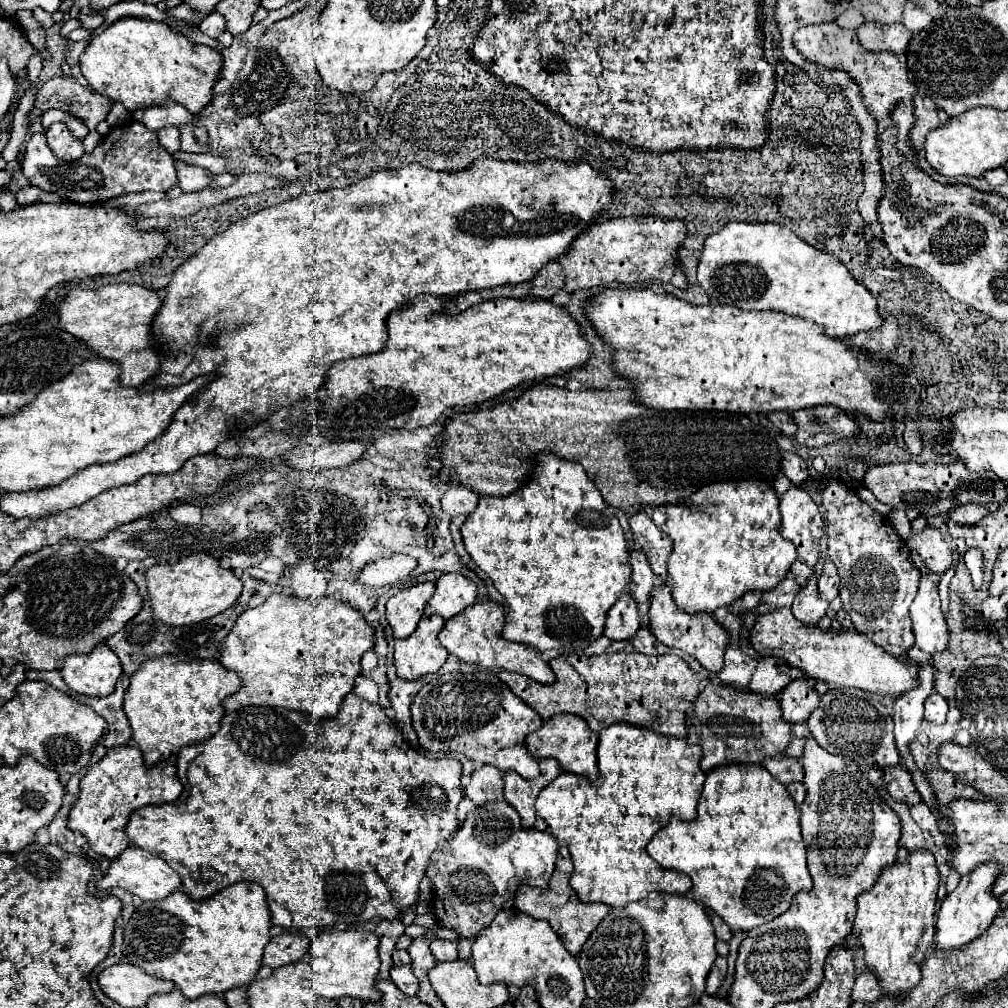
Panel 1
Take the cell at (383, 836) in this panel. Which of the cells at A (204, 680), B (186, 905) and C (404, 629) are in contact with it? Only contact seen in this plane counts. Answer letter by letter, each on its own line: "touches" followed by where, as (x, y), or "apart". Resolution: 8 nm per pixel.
A: touches (209, 736)
B: touches (237, 882)
C: apart

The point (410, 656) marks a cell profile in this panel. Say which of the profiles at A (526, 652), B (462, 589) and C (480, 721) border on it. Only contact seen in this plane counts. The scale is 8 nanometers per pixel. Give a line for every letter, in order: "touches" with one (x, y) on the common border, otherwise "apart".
A: touches (440, 641)
B: touches (436, 614)
C: touches (442, 665)

